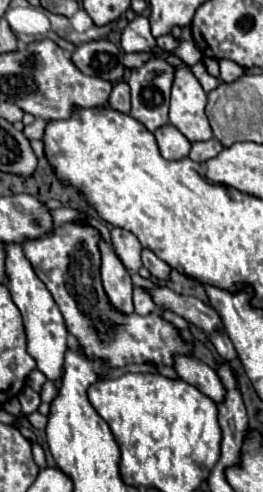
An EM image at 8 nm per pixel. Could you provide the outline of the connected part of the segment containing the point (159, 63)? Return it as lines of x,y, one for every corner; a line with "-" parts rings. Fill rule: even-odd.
152,58
144,66
134,68
128,80
132,90
130,116
142,122
150,132
168,122
170,88
176,68
164,58

